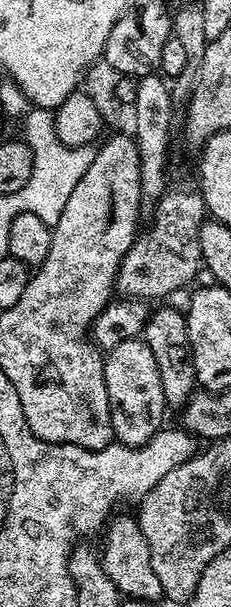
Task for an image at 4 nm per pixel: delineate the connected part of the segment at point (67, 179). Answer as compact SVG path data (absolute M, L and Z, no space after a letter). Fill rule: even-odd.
M48 108L30 109L22 124L23 139L30 146L34 158L33 174L21 193L22 207L27 210L39 210L42 209L42 204L54 204L54 209L64 209L73 187L77 186L82 175L89 170L90 157L84 147L71 148L62 143L56 134L55 114Z

